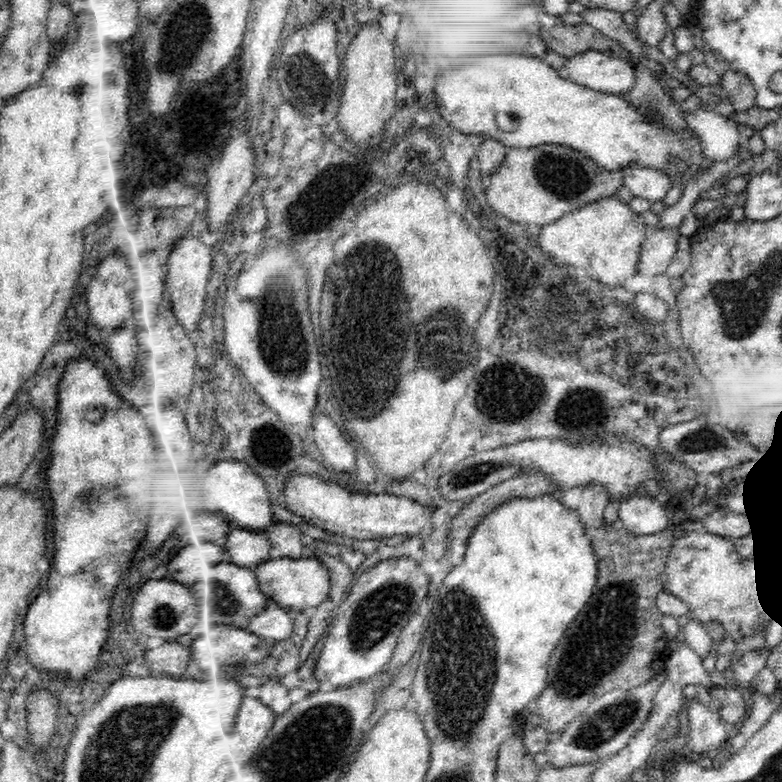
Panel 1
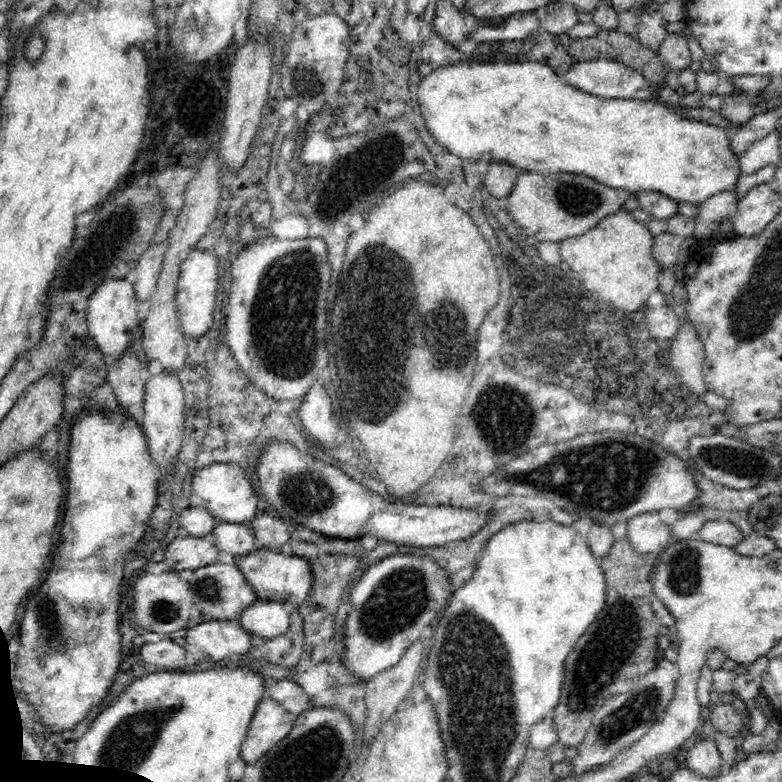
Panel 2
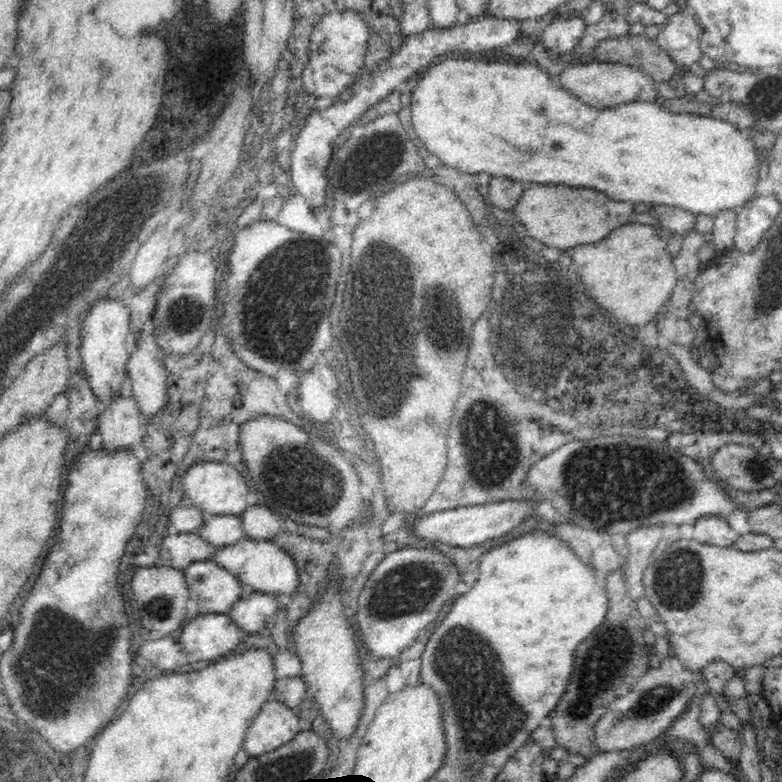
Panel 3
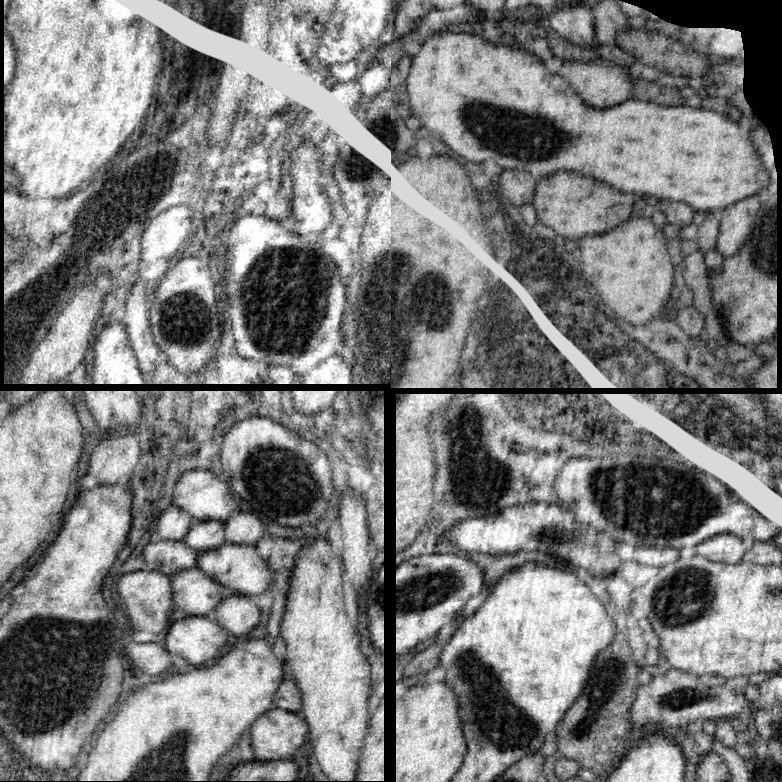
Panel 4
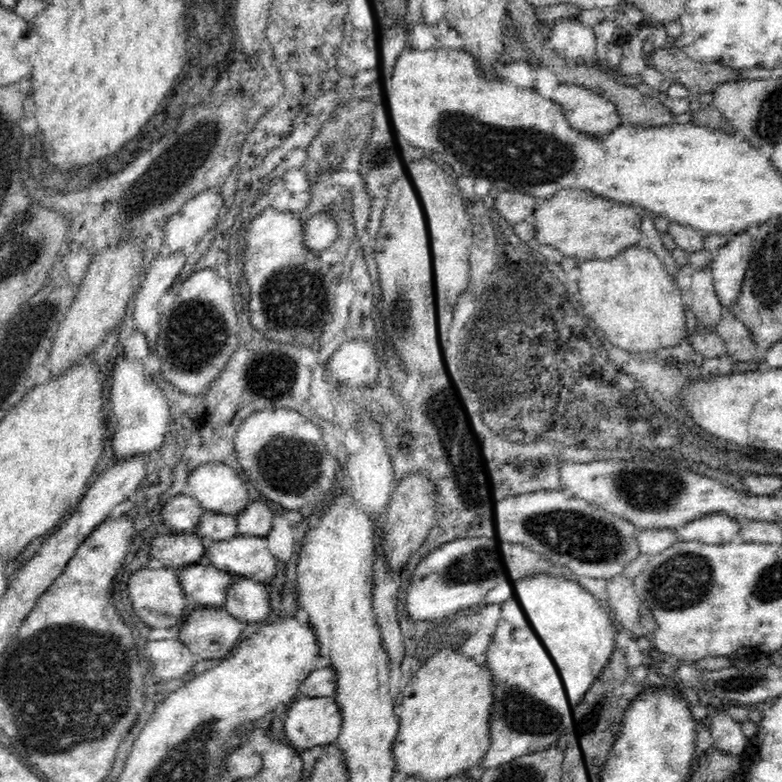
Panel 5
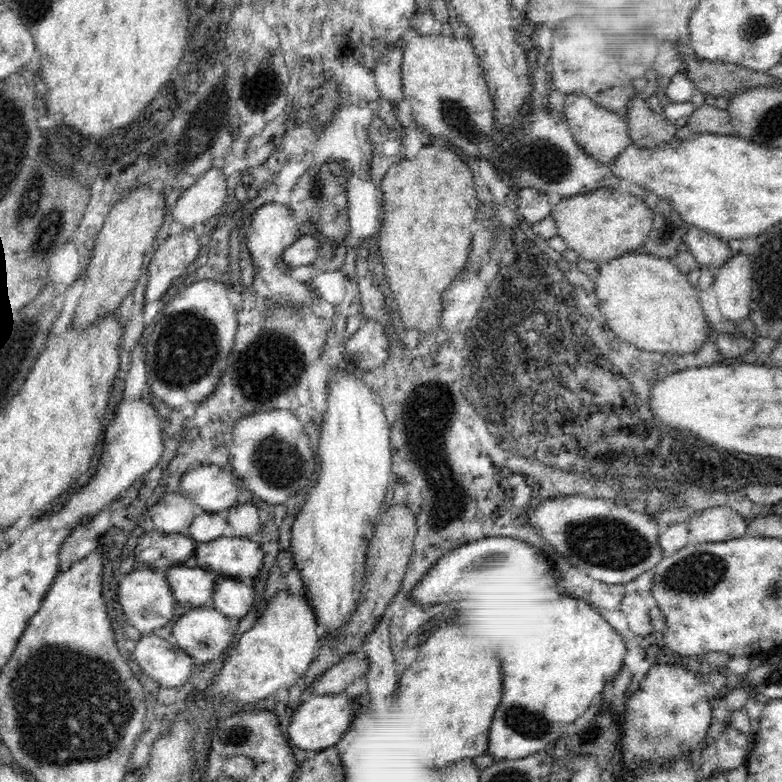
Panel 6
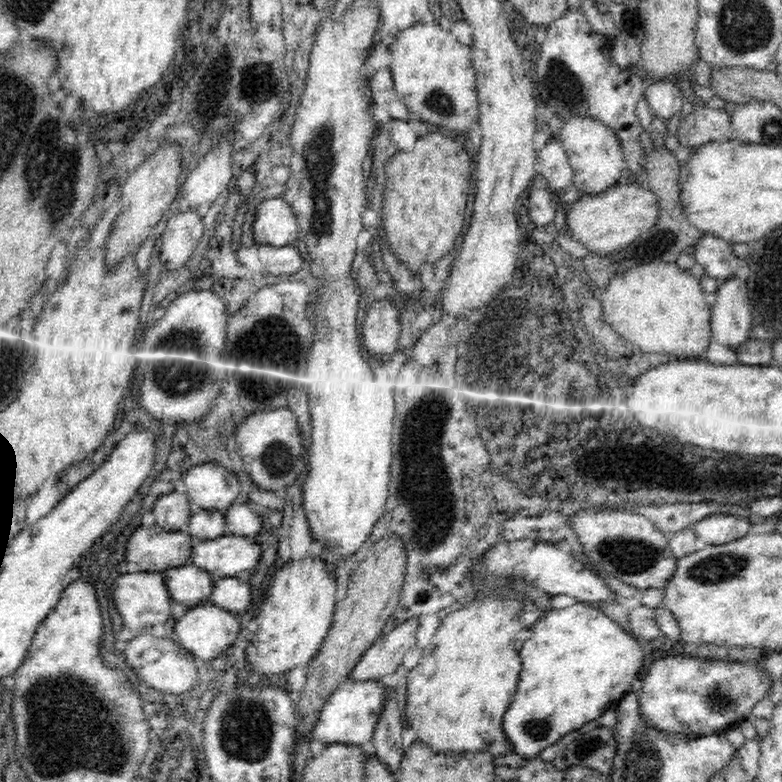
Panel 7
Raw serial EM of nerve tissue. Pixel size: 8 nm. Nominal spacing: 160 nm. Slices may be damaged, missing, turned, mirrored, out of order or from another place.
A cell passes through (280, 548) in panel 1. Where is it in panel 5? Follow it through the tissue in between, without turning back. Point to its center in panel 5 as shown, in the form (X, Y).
(256, 520)

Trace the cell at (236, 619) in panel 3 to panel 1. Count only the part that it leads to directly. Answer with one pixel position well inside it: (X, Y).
(274, 624)

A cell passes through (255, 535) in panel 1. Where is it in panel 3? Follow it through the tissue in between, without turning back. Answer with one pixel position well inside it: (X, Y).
(222, 531)

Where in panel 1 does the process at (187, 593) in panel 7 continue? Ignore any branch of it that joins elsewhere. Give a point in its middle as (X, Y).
(227, 594)

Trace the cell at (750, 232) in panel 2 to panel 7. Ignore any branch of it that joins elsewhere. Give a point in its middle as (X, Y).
(731, 315)

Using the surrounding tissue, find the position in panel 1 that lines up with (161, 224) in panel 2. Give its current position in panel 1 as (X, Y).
(160, 222)

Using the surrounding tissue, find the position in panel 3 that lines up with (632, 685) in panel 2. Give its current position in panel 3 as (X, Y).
(630, 688)

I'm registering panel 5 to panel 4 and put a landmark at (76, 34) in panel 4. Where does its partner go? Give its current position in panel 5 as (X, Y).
(88, 35)

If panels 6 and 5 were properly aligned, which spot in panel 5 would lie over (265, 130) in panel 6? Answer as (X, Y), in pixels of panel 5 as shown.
(273, 127)

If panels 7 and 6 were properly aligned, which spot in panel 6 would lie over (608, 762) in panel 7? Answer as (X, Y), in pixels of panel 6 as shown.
(604, 761)

